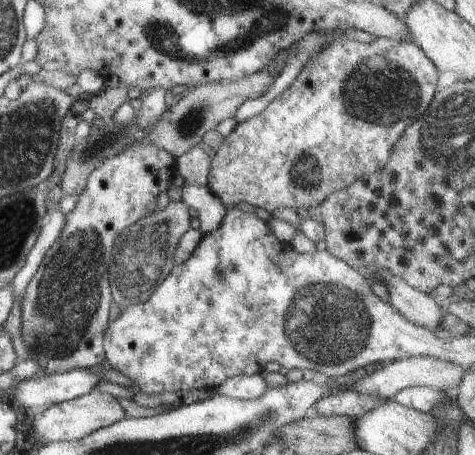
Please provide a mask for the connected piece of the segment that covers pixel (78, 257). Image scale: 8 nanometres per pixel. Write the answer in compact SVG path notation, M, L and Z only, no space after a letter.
M134 142L122 152L104 158L94 170L90 170L90 174L86 176L86 187L77 197L76 206L66 214L58 238L52 242L34 276L26 284L20 302L20 335L27 348L27 358L34 360L44 370L44 374L62 374L70 370L86 369L105 361L103 331L114 313L107 270L111 247L117 242L122 230L137 222L138 218L155 212L157 196L169 188L168 182L175 173L174 158L170 154L166 154L164 158L162 148L150 148L145 146L147 144L148 142Z

